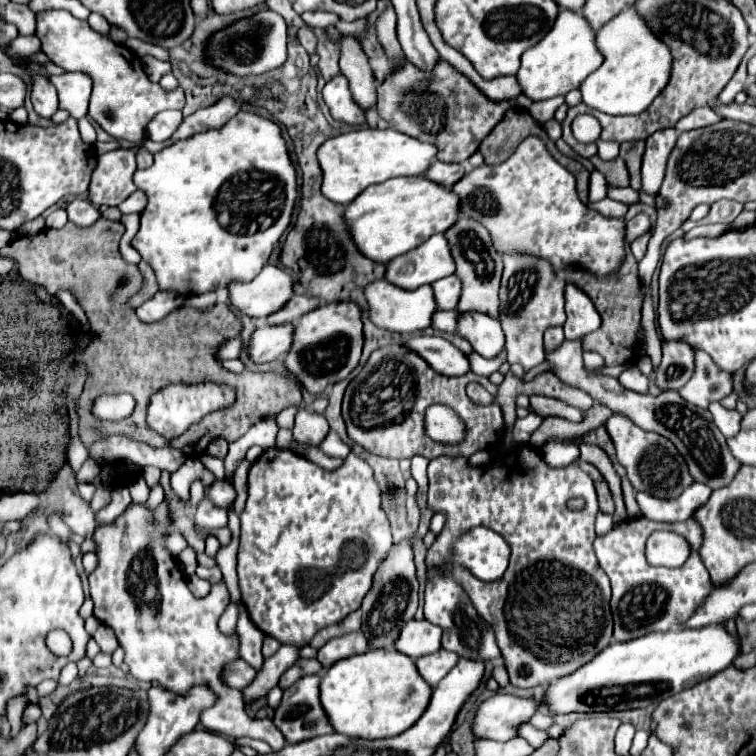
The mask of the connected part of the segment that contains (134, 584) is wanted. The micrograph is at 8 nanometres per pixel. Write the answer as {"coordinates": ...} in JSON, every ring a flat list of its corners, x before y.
{"coordinates":[[164,498,156,508,148,508,146,504,130,504,122,516,114,520,114,524,98,526,92,539,96,541,96,554,98,554,98,566,93,574,88,577,90,597,94,600,94,616,100,624,110,626,120,642,120,646,126,650,124,662,130,668,130,674,138,680,146,682,158,682,174,692,186,692,194,684,208,684,220,698,214,708,204,710,200,722,206,730,224,734,228,738,260,738,272,746,272,750,280,750,286,740,282,738,282,732,272,724,270,720,262,720,256,724,246,710,244,710,244,698,238,688,230,688,222,682,220,674,226,668,226,664,232,664,240,660,240,640,238,634,222,634,218,628,218,620,224,612,224,608,230,602,230,594,224,586,224,582,212,586,210,594,206,598,194,598,188,590,184,576,180,574,178,560,168,552,164,546,166,536,172,532,172,514,170,514,170,502]]}

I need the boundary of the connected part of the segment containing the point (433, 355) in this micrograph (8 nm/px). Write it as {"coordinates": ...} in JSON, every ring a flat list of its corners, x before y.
{"coordinates":[[420,336,408,340,406,346,422,354,422,358,426,358,426,362,430,362,430,366,444,376,464,376,470,372,468,356,444,338]]}

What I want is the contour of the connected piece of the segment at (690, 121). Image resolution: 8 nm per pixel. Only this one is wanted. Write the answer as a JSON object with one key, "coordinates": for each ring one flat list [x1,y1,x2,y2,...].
{"coordinates":[[704,106,704,108,698,108,698,110,692,110,688,116,684,116,676,130,678,132,688,132,688,130,696,130,696,128,706,128,706,126,712,126,716,122,724,120,718,112,714,112,710,106]]}

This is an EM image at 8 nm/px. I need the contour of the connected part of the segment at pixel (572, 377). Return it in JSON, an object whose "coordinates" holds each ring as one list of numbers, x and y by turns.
{"coordinates":[[582,340,565,341,558,350,554,350,554,354,546,354,546,360,552,364,554,372,558,374,558,378,563,383,586,390,596,402,602,402,610,410,628,416,642,430,656,432,656,434,672,440,672,444,684,456,694,480,706,482,714,490,722,488,734,480,734,476,742,464,730,454,726,438,714,426,712,414,708,410,686,402,674,390,666,390,658,396,638,394,638,392,622,388,620,382,614,377,588,374,584,364,582,364]]}

